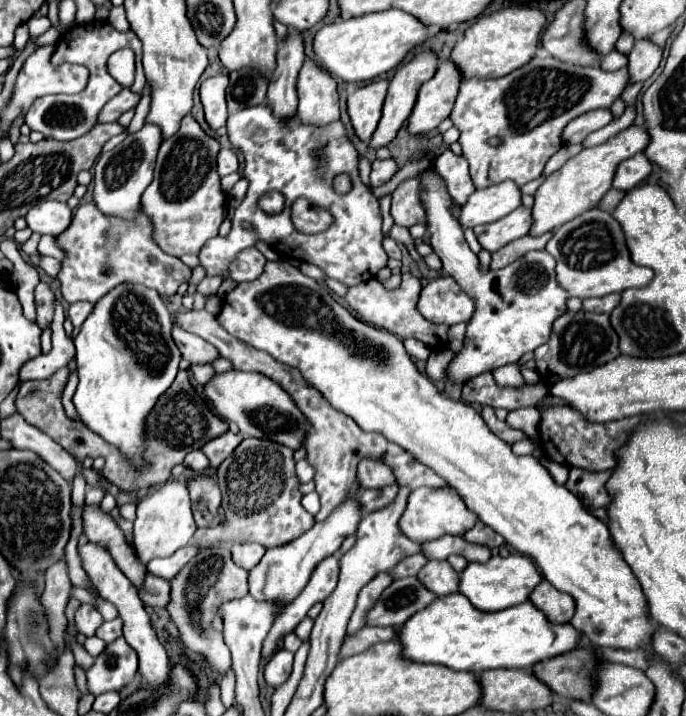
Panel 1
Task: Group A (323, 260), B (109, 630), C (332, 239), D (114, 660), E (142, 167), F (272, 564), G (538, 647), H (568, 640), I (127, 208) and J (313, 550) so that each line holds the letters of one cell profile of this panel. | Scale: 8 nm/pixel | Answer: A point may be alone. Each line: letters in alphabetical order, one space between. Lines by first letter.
A C
B
D
E I
F J
G H

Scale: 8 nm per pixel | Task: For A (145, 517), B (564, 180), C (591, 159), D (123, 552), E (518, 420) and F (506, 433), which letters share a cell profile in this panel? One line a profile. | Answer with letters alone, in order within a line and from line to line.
A
B C
D
E
F

